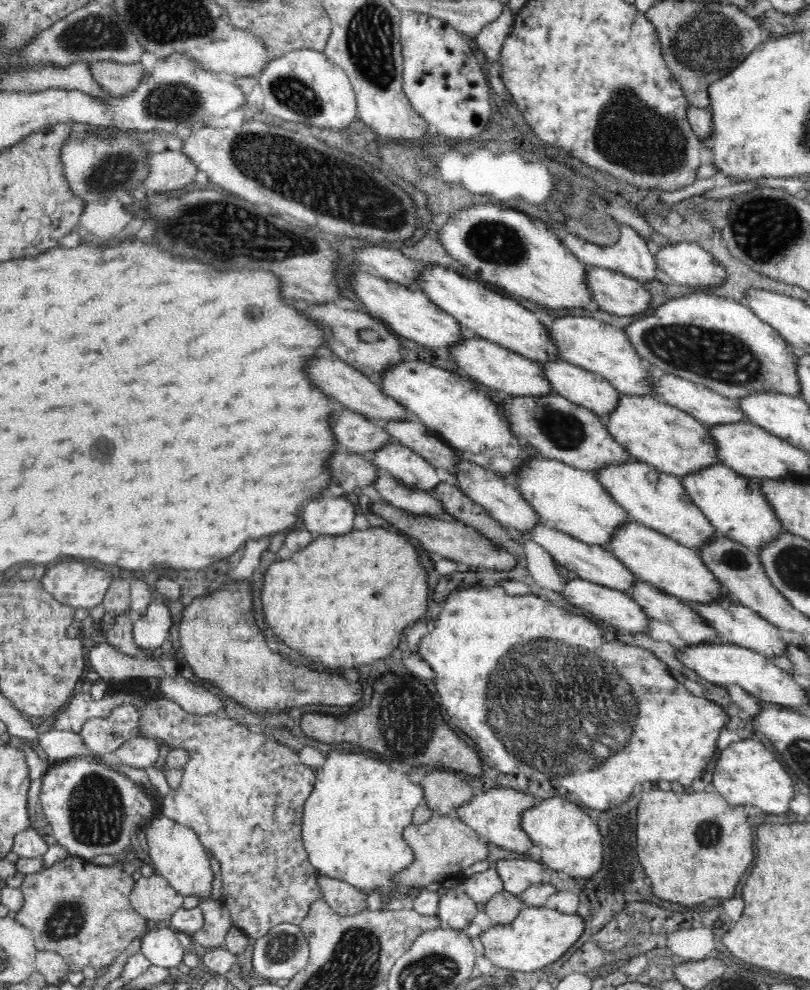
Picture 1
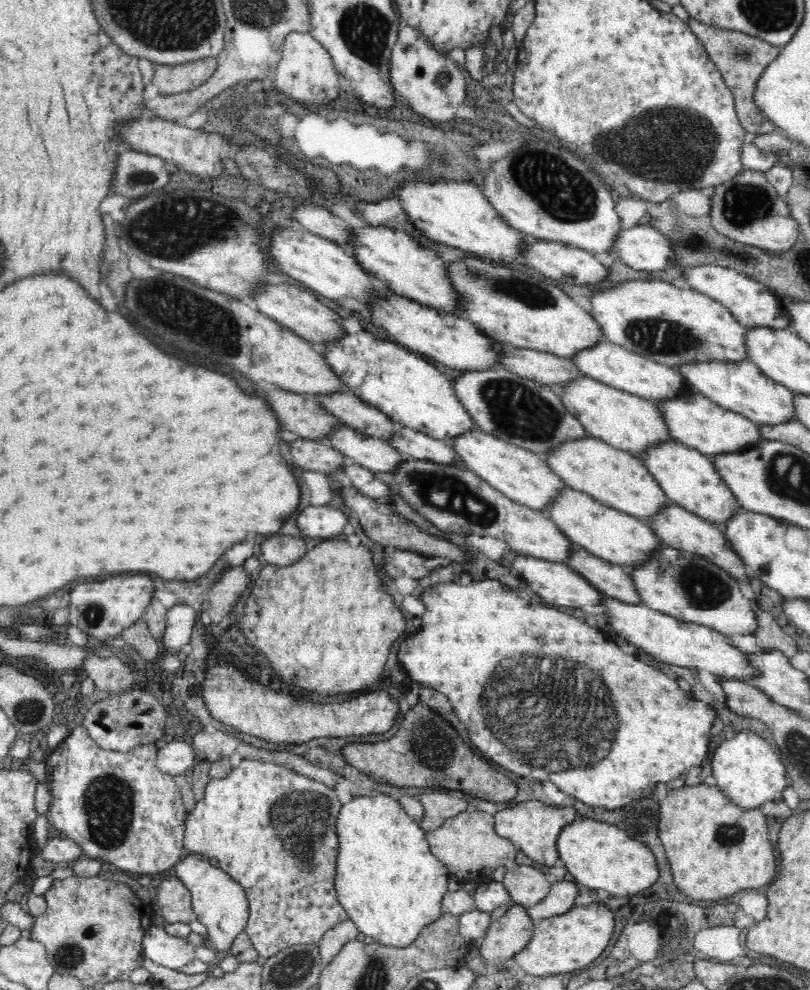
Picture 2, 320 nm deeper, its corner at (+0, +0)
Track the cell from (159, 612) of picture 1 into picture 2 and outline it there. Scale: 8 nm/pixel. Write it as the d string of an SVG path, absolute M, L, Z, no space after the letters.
M176 603L167 610L166 623L161 642L167 649L178 652L182 646L190 644L192 629L196 624L196 612L187 604Z

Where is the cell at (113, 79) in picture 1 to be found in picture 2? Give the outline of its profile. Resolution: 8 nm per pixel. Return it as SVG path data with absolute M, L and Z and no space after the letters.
M208 59L196 60L196 64L186 66L160 66L154 65L155 73L152 85L162 94L170 92L186 92L198 88L208 80Z

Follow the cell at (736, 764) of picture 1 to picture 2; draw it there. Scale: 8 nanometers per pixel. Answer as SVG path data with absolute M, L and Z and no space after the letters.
M735 732L732 740L724 740L714 750L712 756L712 780L714 784L734 804L750 810L758 808L764 802L772 800L777 802L786 783L786 767L780 760L780 756L774 753L773 742L770 738L752 734L752 732Z

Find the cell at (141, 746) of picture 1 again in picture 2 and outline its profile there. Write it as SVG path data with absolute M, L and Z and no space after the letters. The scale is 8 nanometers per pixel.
M178 737L170 744L160 745L156 766L169 775L188 775L197 762L194 748Z

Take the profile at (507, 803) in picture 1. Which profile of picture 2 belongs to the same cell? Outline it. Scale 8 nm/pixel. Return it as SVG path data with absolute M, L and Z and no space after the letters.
M538 799L524 800L524 802L518 803L518 806L503 809L495 815L496 833L514 843L514 846L524 851L528 858L548 867L556 866L556 862L560 860L560 855L556 850L556 840L558 840L560 830L566 824L572 824L577 820L576 810L573 807L552 806L538 801Z

